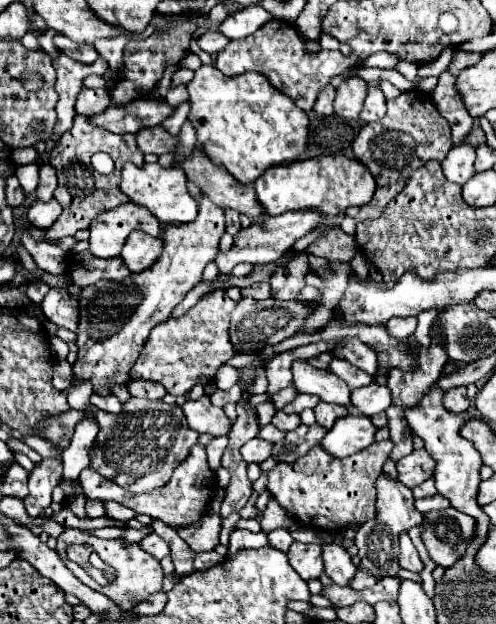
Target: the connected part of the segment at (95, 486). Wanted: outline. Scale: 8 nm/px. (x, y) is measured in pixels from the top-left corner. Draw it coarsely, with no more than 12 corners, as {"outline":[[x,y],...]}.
{"outline":[[92,468],[82,470],[80,484],[86,498],[116,500],[118,484]]}

